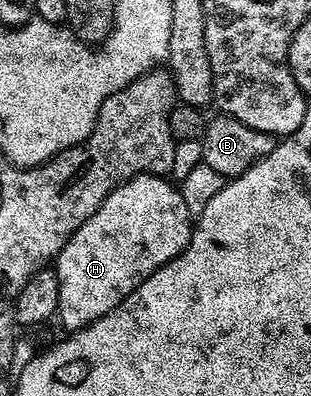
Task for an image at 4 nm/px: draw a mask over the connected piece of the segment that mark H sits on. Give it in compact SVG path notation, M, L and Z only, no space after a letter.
M144 174L119 184L109 194L109 198L105 198L103 206L72 234L54 261L53 267L61 282L57 320L60 320L67 330L74 330L89 326L105 314L114 312L115 307L126 296L133 294L137 286L141 286L141 282L149 278L149 274L153 274L161 266L165 266L165 262L174 260L183 253L191 243L192 231L193 220L186 209L185 199L170 179Z

